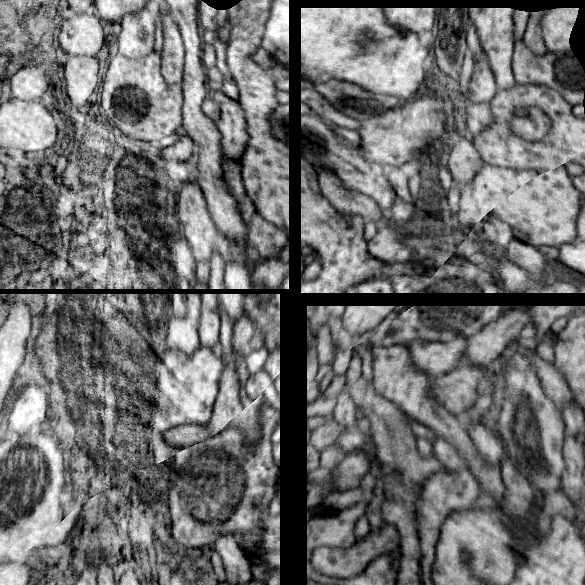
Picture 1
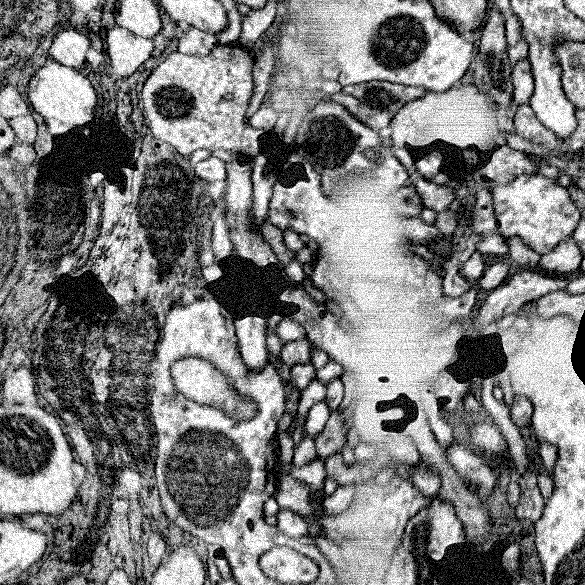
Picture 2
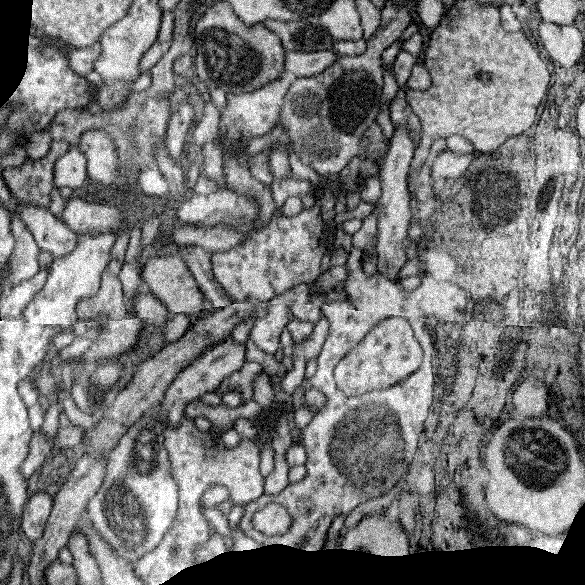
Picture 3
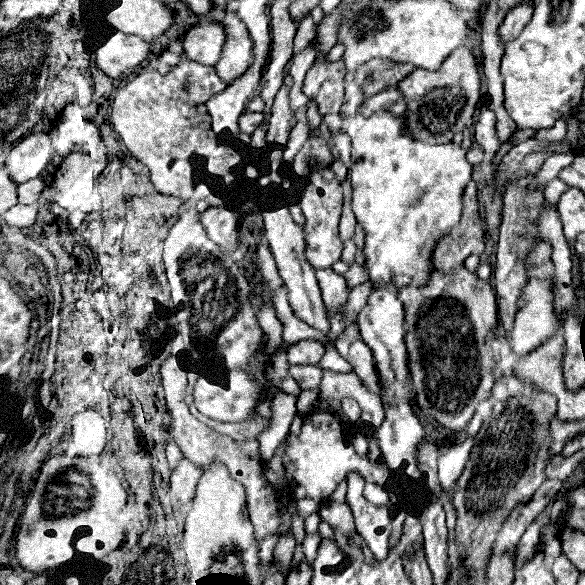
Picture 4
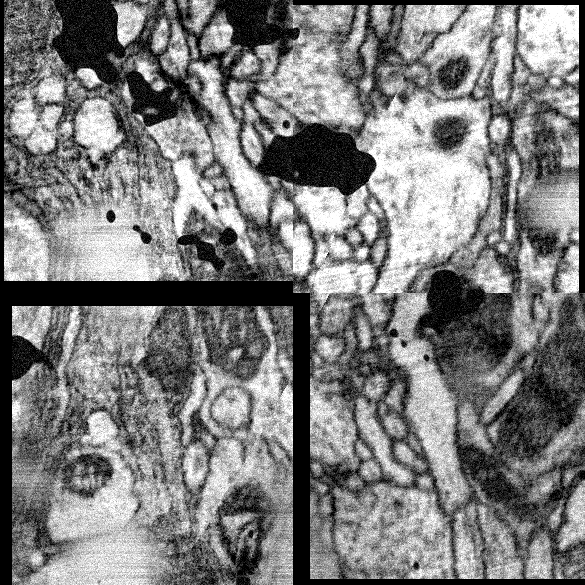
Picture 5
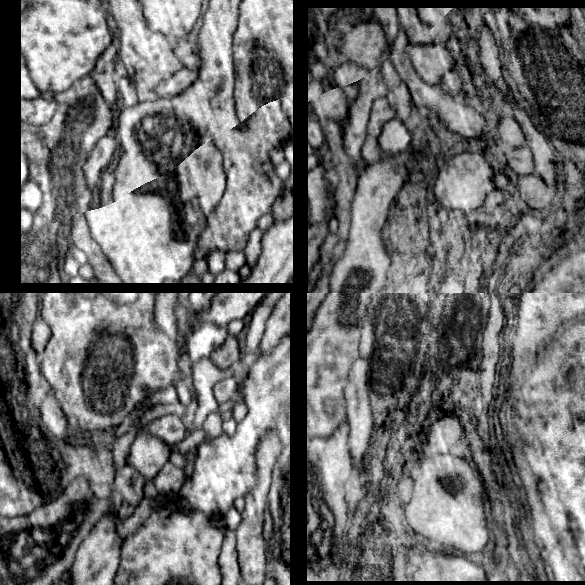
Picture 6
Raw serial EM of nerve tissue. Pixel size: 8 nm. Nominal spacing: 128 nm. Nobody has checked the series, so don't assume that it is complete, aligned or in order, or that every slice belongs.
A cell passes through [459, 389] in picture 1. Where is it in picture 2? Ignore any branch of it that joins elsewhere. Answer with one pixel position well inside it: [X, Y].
[451, 387]

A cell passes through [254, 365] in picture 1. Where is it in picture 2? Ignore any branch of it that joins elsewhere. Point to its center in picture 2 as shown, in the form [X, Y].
[288, 331]

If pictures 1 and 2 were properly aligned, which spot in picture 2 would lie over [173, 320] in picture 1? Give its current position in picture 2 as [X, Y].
[177, 297]

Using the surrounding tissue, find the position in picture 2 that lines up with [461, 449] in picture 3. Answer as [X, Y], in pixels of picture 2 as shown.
[112, 450]

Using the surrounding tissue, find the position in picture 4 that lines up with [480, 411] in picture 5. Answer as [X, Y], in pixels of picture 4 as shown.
[450, 456]

